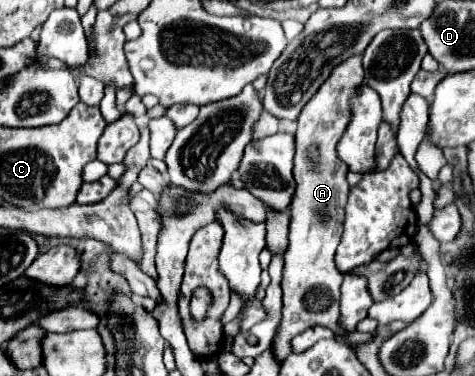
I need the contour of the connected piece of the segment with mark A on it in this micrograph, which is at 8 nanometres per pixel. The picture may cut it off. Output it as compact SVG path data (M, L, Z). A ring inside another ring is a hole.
M361 56L347 58L343 64L335 66L331 76L325 80L325 84L319 88L319 92L307 102L301 116L297 118L297 154L295 154L295 180L297 180L297 192L291 202L291 230L289 230L289 248L285 252L285 266L283 266L283 320L277 338L273 340L275 356L279 360L285 360L291 354L291 338L305 332L313 326L325 326L335 336L345 338L349 332L345 332L339 326L341 312L339 312L339 286L343 282L341 272L335 266L335 250L341 240L343 232L343 208L349 194L347 184L347 164L337 158L335 146L339 138L343 136L347 122L349 122L349 98L357 92L357 88L363 84L363 68L361 68Z

